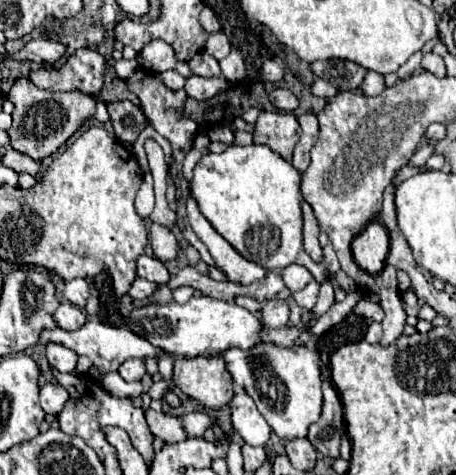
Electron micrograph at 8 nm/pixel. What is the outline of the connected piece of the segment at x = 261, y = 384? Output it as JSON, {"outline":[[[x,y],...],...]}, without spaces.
{"outline":[[[259,342],[249,350],[229,348],[223,356],[227,360],[233,382],[241,384],[255,400],[259,412],[281,440],[307,436],[307,428],[319,420],[323,408],[321,360],[317,350],[311,350],[303,344],[285,348],[271,342]]]}

